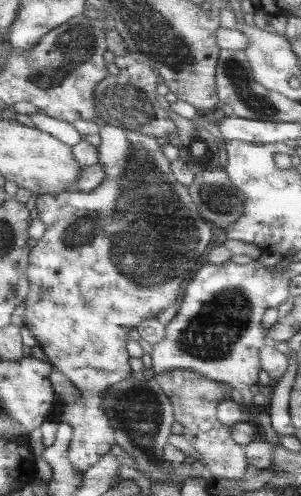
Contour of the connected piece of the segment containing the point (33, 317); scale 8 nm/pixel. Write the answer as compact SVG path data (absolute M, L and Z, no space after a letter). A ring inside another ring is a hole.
M103 125L101 127L101 145L99 145L99 163L105 169L105 181L99 189L91 191L91 193L63 193L63 195L39 195L37 197L37 217L41 217L41 221L47 225L47 233L41 241L37 241L37 245L33 247L31 255L29 255L29 271L27 277L31 281L31 291L27 301L23 303L25 307L25 317L23 317L23 325L29 327L31 335L35 337L37 345L43 349L43 353L49 357L49 363L55 365L55 371L63 373L65 377L69 377L73 381L73 385L81 391L81 399L73 401L73 403L65 403L61 407L61 421L69 423L73 433L71 433L71 463L79 469L79 471L87 471L91 467L95 467L105 455L111 453L113 445L117 445L117 433L113 427L113 419L105 409L105 395L109 389L113 389L117 383L125 381L127 377L133 375L133 369L129 365L131 355L127 353L127 341L129 341L129 333L137 331L137 327L149 319L159 317L165 309L169 309L173 303L177 303L183 297L185 291L185 281L191 277L191 273L197 271L199 267L199 259L203 257L203 253L209 249L211 241L213 241L213 229L211 225L207 225L209 221L205 221L205 217L201 217L203 213L199 211L199 205L195 205L195 201L191 199L191 191L189 187L181 185L179 179L173 173L171 167L171 159L167 159L165 147L159 145L157 139L153 137L145 137L141 133L133 133L131 129L119 129L119 127L111 127L111 125Z

